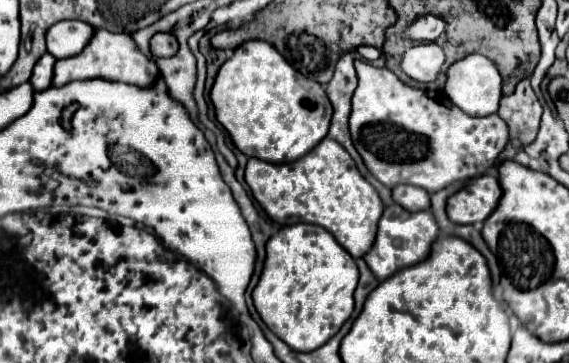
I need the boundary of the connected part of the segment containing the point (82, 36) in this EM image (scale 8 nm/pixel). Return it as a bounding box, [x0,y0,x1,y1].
[46,21,94,59]

